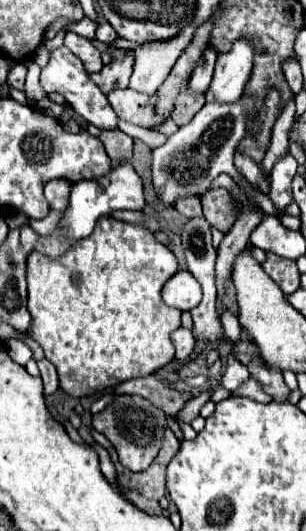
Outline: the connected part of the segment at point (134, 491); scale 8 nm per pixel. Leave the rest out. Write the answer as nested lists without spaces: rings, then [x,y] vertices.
[[[90,430],[90,434],[92,434],[92,438],[98,442],[98,444],[102,444],[106,450],[108,450],[108,454],[110,454],[110,458],[112,458],[112,462],[114,462],[114,466],[116,466],[116,472],[118,472],[118,488],[120,488],[120,492],[122,492],[122,496],[126,498],[126,500],[130,500],[130,502],[134,502],[140,510],[144,510],[146,514],[162,514],[162,508],[160,508],[160,498],[166,494],[166,466],[168,466],[168,462],[172,460],[172,456],[178,452],[178,448],[180,448],[180,442],[178,442],[178,438],[174,436],[174,432],[172,430],[166,430],[166,434],[164,434],[164,442],[162,442],[162,448],[160,448],[160,452],[158,452],[158,456],[154,458],[154,462],[150,464],[150,468],[148,470],[144,470],[144,472],[130,472],[130,470],[126,470],[126,468],[122,468],[122,464],[118,462],[118,458],[116,458],[116,450],[114,450],[114,446],[108,442],[108,438],[106,436],[102,436],[100,432],[96,432],[96,430]]]

